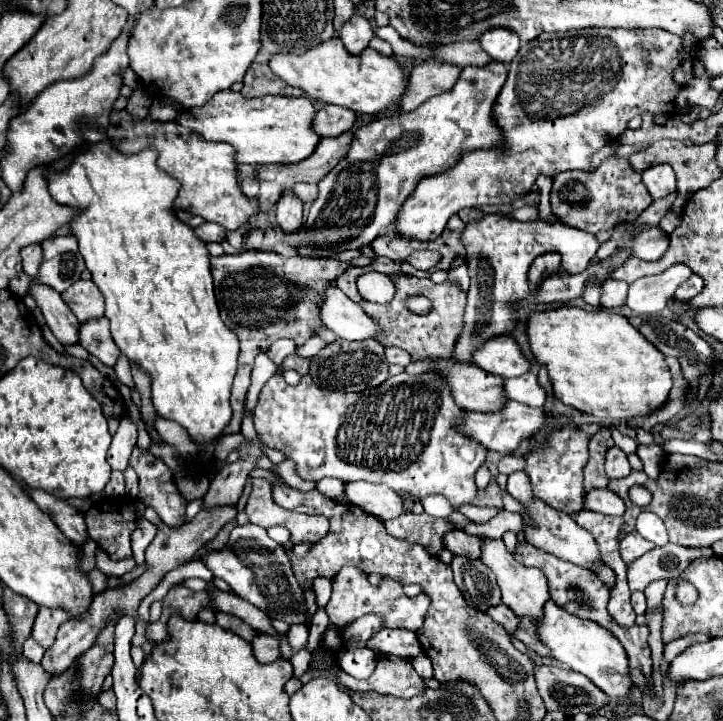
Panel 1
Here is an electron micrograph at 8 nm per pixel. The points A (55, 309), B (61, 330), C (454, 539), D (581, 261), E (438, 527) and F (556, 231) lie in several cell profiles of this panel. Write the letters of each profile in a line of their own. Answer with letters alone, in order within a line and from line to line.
A B
C
D F
E

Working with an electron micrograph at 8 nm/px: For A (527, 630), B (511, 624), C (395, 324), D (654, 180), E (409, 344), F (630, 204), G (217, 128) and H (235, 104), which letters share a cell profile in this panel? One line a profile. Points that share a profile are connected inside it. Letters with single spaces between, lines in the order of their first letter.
A
B
C E
D
F
G H

